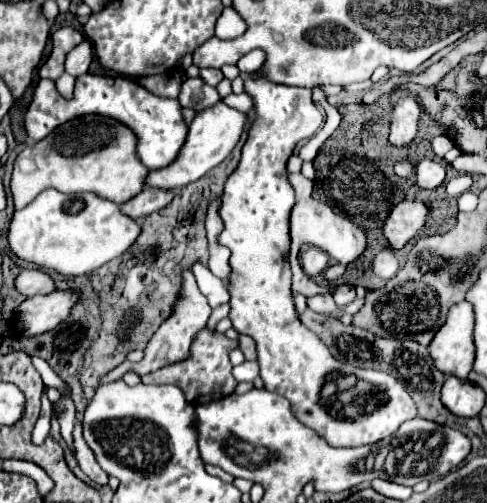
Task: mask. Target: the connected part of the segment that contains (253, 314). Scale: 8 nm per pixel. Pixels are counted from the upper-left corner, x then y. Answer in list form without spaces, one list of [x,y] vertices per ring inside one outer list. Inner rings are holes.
[[[240,74],[240,78],[244,80],[244,92],[254,100],[256,116],[248,130],[240,164],[224,186],[220,206],[224,230],[218,240],[232,252],[232,274],[226,280],[232,296],[228,318],[238,334],[248,334],[256,340],[264,388],[290,400],[292,412],[304,426],[316,430],[330,446],[352,448],[378,442],[402,422],[416,418],[412,396],[390,374],[386,374],[384,386],[378,378],[368,378],[366,372],[362,386],[356,368],[336,360],[326,344],[302,326],[290,292],[292,274],[286,254],[290,242],[288,214],[294,206],[294,190],[286,178],[286,160],[300,140],[316,134],[322,126],[322,114],[312,102],[310,88],[290,88],[254,74]],[[332,374],[338,376],[338,382],[334,378],[334,386],[326,386]],[[354,376],[360,384],[346,384]]]

